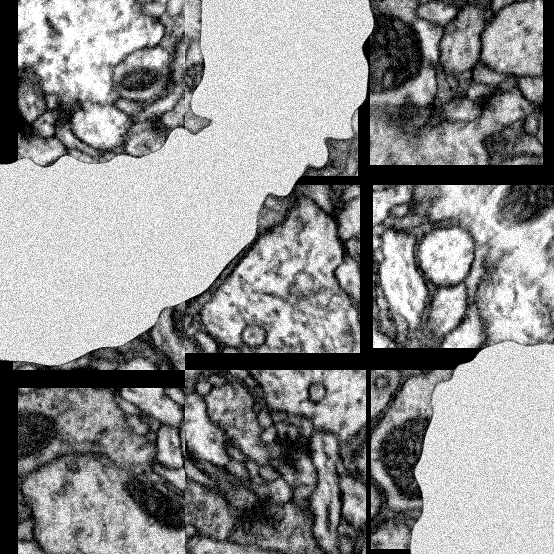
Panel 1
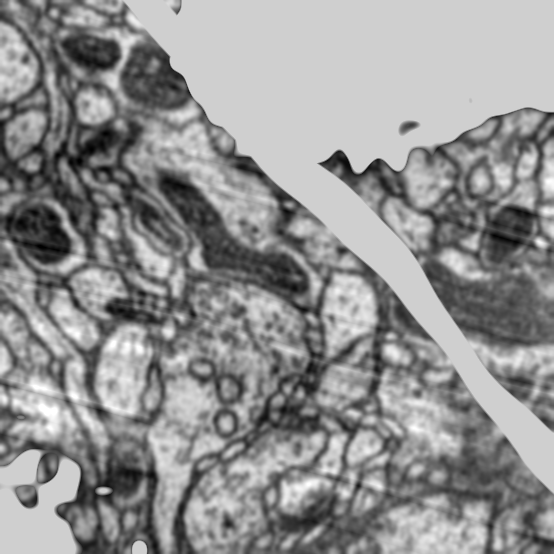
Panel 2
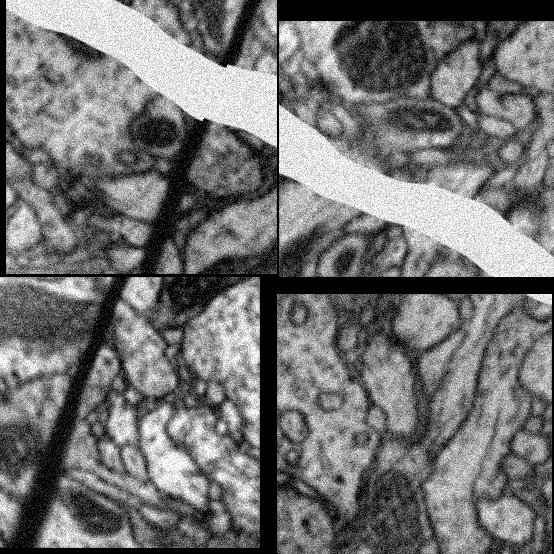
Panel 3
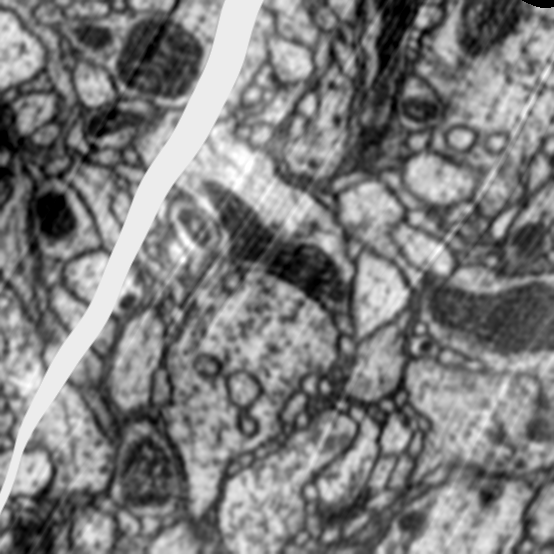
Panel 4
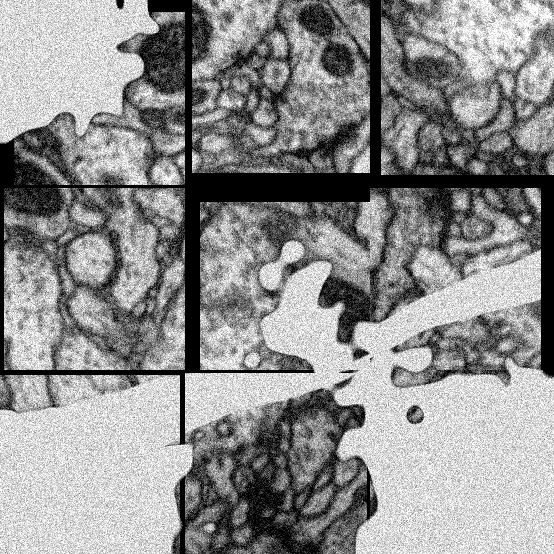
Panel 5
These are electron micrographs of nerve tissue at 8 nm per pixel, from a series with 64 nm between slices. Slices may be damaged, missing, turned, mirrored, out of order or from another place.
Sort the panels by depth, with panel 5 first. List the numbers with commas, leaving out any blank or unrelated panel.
5, 1, 3, 4, 2

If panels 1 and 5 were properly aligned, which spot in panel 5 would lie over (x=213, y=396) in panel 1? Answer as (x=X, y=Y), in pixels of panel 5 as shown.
(x=331, y=429)

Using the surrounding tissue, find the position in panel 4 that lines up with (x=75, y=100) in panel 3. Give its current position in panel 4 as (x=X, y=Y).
(x=504, y=82)

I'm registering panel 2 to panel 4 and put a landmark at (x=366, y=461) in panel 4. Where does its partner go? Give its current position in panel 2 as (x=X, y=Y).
(x=334, y=463)

